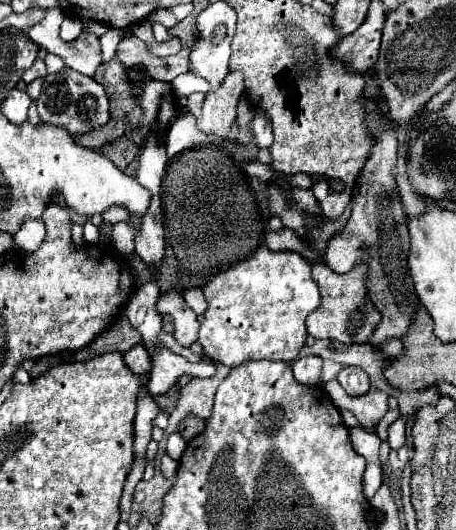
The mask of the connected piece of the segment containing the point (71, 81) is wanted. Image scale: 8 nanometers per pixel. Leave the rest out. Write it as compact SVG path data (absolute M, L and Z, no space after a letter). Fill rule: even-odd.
M66 67L62 73L44 77L42 93L40 93L36 105L38 105L38 115L40 115L42 123L64 127L64 129L68 129L68 133L74 133L74 135L94 131L102 125L106 125L110 119L108 95L104 93L104 87L100 83L96 83L92 77L74 73L70 67Z

